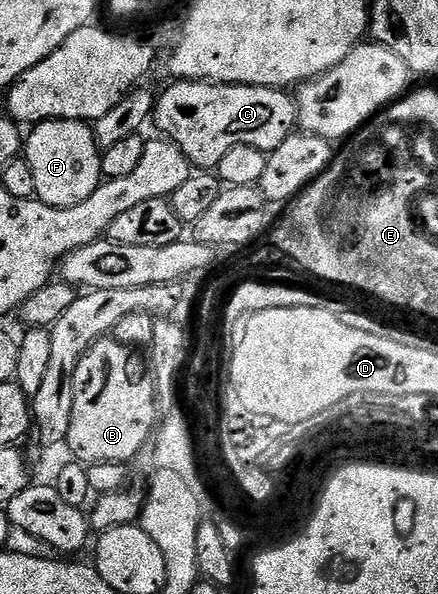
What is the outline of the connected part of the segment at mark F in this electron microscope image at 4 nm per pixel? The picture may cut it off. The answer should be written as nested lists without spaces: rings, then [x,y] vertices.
[[[47,119],[27,132],[22,143],[22,157],[30,165],[34,176],[36,198],[51,207],[82,205],[102,182],[100,156],[102,148],[96,144],[96,132],[87,122],[78,119]]]

